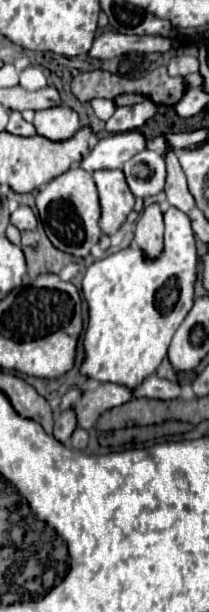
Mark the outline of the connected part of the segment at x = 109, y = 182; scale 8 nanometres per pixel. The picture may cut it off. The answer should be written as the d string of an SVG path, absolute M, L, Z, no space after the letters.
M99 169L93 173L93 179L101 199L99 227L103 233L113 235L127 219L127 215L133 211L135 197L129 191L129 185L121 169Z

